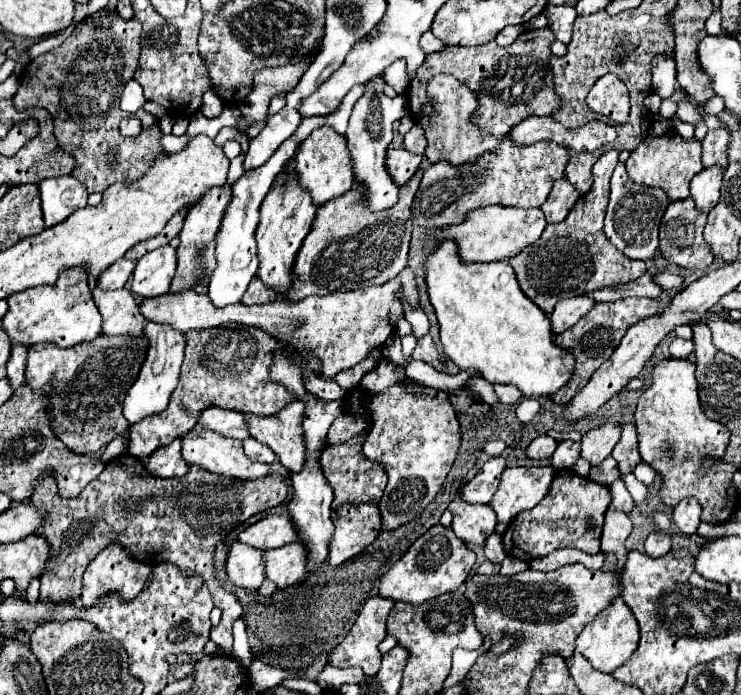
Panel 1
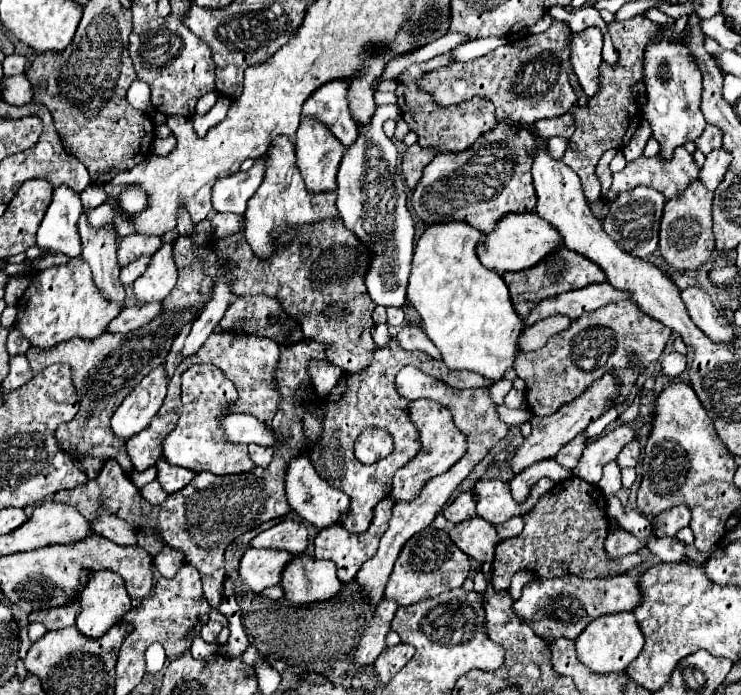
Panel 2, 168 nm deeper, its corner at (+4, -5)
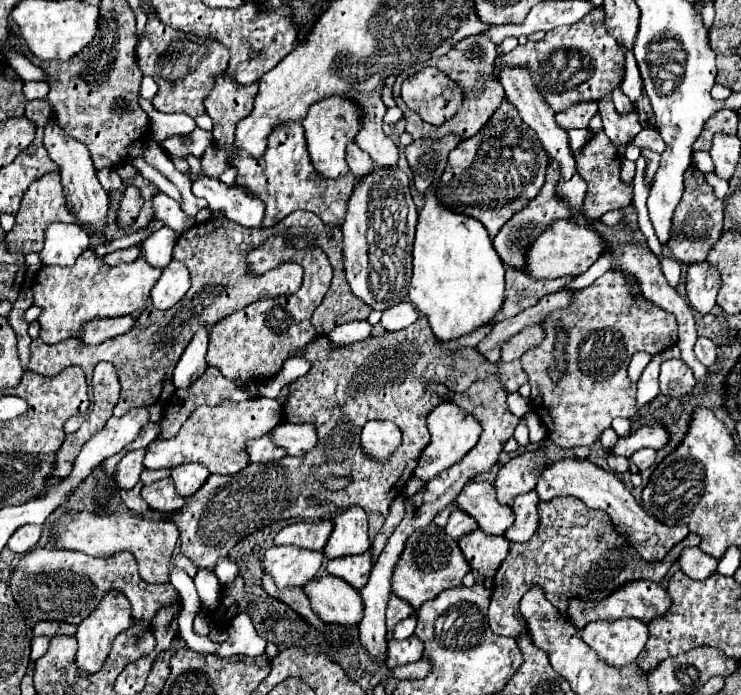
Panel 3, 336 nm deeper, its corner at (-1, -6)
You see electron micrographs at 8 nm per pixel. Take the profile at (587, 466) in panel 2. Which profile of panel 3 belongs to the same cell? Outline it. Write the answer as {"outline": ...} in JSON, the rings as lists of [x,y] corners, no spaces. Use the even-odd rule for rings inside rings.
{"outline":[[[649,424],[649,426],[641,426],[639,430],[635,430],[629,438],[619,440],[617,446],[611,450],[611,454],[629,458],[633,452],[637,452],[641,448],[661,450],[663,446],[667,446],[667,442],[669,442],[667,428],[661,424]]]}

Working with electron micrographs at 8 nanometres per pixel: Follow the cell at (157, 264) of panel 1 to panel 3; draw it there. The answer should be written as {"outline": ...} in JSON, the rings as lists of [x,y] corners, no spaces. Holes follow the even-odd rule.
{"outline":[[[171,262],[163,268],[159,282],[151,290],[151,302],[159,310],[167,310],[175,306],[185,292],[189,290],[189,270],[181,262]]]}

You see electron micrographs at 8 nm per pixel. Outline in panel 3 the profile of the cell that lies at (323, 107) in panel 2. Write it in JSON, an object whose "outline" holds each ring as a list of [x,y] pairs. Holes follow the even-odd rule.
{"outline":[[[351,142],[351,146],[347,146],[347,164],[349,164],[351,172],[355,174],[355,180],[361,180],[367,174],[371,174],[371,170],[375,170],[375,164],[371,162],[369,154],[363,152],[355,142]]]}

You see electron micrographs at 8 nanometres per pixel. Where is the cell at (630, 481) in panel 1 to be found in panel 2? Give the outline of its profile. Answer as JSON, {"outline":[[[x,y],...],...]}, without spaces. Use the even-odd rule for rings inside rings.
{"outline":[[[610,461],[604,469],[604,475],[602,475],[602,481],[598,483],[600,489],[606,493],[606,495],[614,495],[622,489],[622,481],[620,481],[620,469],[616,465],[616,461]]]}

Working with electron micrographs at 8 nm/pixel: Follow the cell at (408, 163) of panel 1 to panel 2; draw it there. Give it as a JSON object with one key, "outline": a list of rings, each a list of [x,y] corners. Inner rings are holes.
{"outline":[[[412,145],[408,147],[404,159],[402,159],[402,173],[406,177],[406,185],[410,189],[416,187],[418,179],[422,177],[422,171],[424,167],[436,157],[438,149],[422,149],[420,145]]]}

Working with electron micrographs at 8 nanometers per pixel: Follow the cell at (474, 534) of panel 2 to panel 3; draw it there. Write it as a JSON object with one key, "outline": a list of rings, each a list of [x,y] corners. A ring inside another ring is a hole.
{"outline":[[[475,530],[459,540],[459,548],[471,570],[493,576],[509,552],[509,540],[505,536],[487,536]]]}

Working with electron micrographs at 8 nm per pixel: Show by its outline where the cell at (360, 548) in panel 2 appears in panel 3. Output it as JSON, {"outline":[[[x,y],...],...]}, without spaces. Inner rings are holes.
{"outline":[[[359,554],[355,558],[337,558],[327,562],[327,572],[351,584],[355,590],[361,590],[371,572],[371,554]]]}

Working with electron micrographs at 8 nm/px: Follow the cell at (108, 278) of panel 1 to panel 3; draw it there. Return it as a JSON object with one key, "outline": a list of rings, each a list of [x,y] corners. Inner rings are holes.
{"outline":[[[163,226],[161,230],[157,230],[153,236],[149,236],[143,242],[143,250],[145,250],[145,258],[151,266],[157,268],[165,268],[171,262],[171,252],[177,240],[177,232]]]}

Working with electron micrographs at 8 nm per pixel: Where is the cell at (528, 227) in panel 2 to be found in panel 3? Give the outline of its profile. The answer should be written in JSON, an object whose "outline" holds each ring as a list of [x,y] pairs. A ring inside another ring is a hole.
{"outline":[[[573,220],[553,222],[531,246],[527,258],[527,274],[533,278],[561,278],[561,276],[579,276],[603,254],[603,238],[599,232],[579,226]]]}

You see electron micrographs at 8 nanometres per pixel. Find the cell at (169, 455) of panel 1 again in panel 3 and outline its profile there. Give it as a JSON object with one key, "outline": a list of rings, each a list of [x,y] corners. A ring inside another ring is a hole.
{"outline":[[[183,464],[183,466],[175,466],[171,470],[171,478],[175,480],[175,488],[179,490],[179,494],[193,496],[209,478],[209,470],[203,464]]]}

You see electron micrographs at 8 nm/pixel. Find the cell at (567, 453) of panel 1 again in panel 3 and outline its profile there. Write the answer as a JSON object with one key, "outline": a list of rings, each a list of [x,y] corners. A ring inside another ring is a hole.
{"outline":[[[619,272],[603,274],[591,286],[575,292],[571,304],[563,310],[553,310],[541,324],[545,338],[533,350],[521,356],[523,370],[531,384],[531,406],[543,420],[549,440],[561,448],[593,446],[599,434],[611,426],[613,418],[633,418],[635,384],[627,376],[629,360],[635,352],[657,354],[677,342],[677,320],[641,294],[633,294],[631,284]],[[565,324],[571,334],[569,370],[557,384],[547,376],[553,350],[553,328]]]}

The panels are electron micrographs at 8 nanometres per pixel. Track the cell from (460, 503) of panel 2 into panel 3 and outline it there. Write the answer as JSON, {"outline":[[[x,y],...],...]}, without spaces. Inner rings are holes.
{"outline":[[[453,510],[451,516],[449,516],[449,522],[445,526],[445,532],[453,538],[453,540],[459,540],[461,536],[473,532],[477,526],[475,526],[475,520],[473,518],[467,518],[467,514],[463,514],[461,510]]]}

